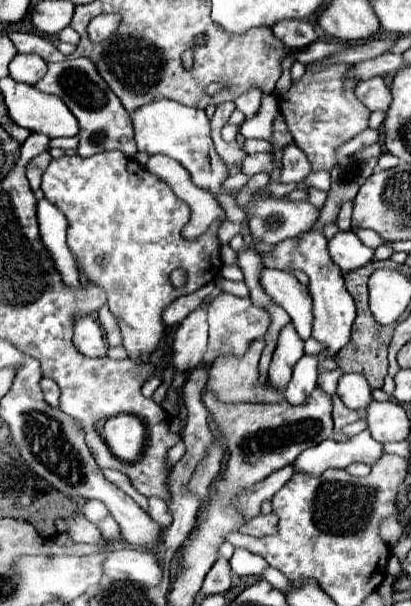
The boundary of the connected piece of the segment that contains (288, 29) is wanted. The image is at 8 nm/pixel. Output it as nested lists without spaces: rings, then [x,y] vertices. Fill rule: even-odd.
[[[281,20],[277,22],[277,26],[271,26],[271,30],[275,38],[279,38],[291,50],[303,50],[317,40],[317,32],[313,24],[305,20]]]

